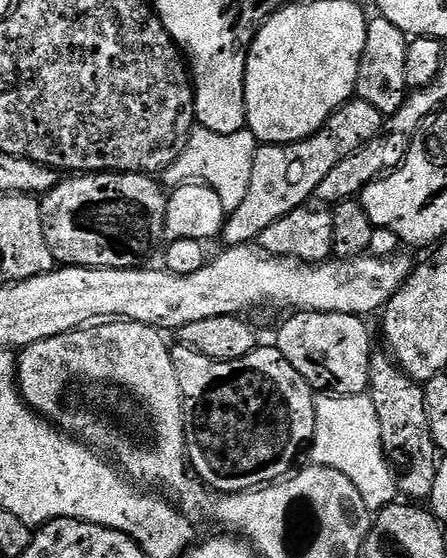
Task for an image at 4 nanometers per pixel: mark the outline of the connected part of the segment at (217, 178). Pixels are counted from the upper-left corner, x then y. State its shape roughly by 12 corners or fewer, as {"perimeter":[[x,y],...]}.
{"perimeter":[[197,126],[163,172],[172,189],[204,183],[225,212],[246,201],[257,146],[247,129]]}

